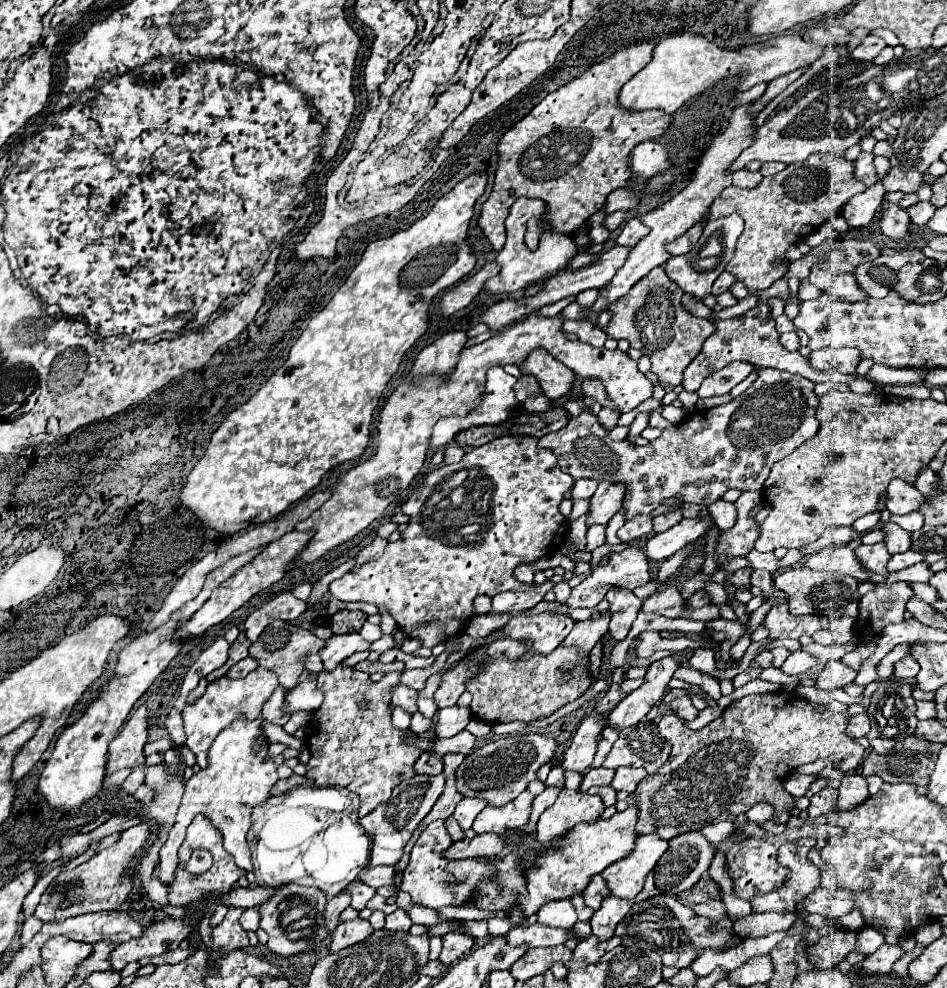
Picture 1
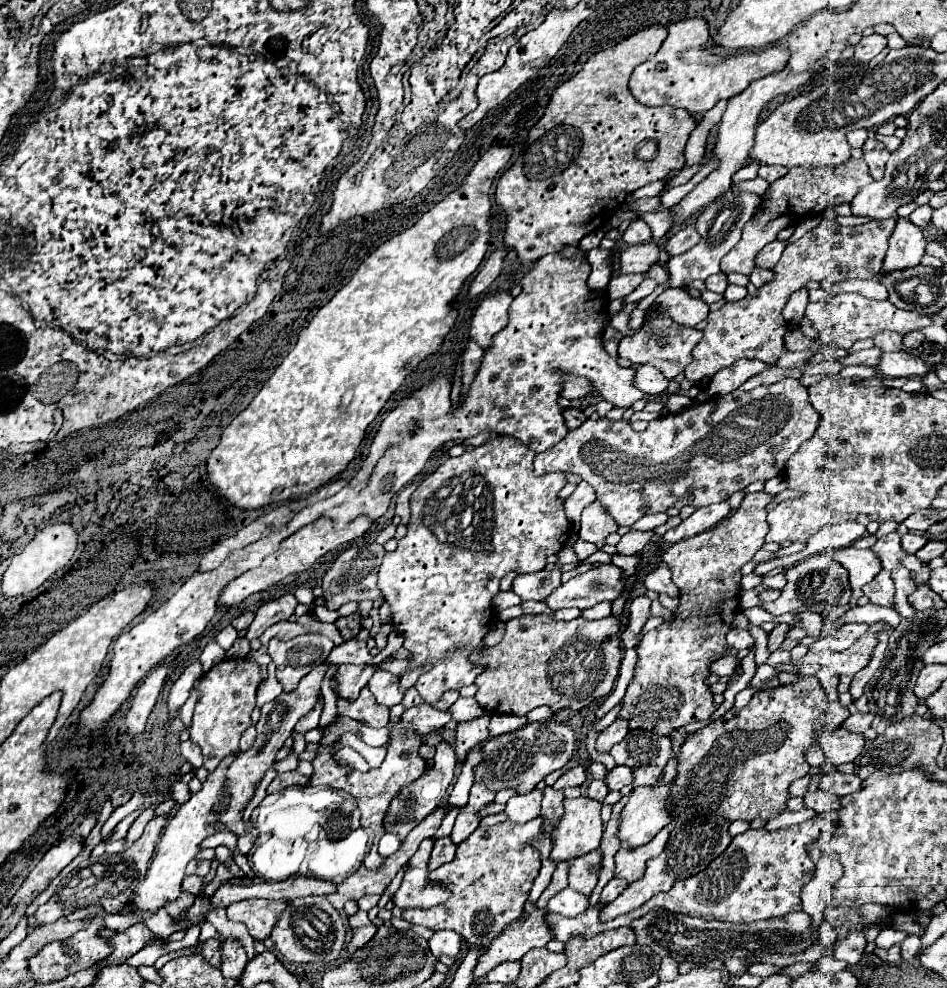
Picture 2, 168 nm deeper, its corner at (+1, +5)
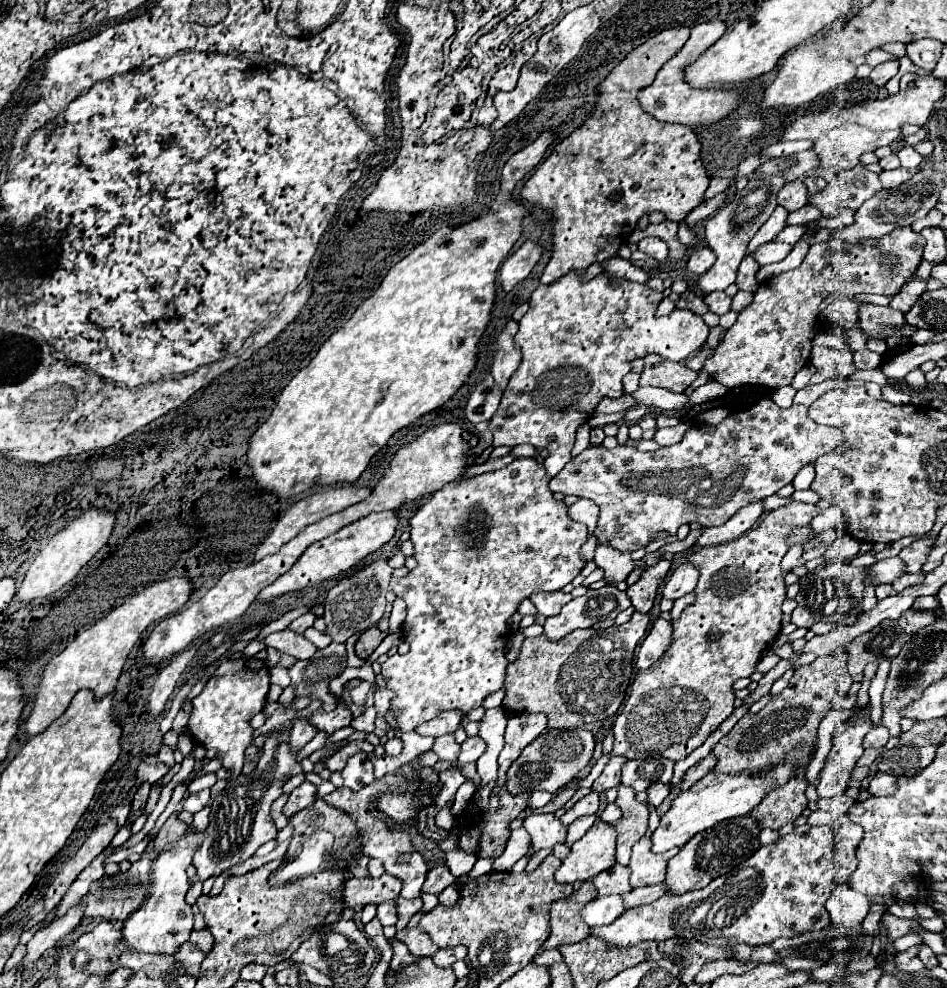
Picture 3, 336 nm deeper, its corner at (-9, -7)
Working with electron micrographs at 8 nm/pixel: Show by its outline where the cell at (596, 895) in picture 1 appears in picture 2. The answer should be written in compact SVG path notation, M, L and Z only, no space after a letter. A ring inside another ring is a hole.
M621 878L609 880L609 884L607 884L607 886L603 888L603 892L601 892L601 900L603 900L603 902L613 902L627 886L629 886L629 882L625 882L625 880L621 880Z

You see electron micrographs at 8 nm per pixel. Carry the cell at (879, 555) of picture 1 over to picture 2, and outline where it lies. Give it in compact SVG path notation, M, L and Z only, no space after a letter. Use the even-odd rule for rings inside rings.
M891 532L883 538L879 538L871 550L879 556L885 570L895 570L901 566L907 570L919 570L921 568L921 562L913 554L907 554L901 548L901 534L897 534L897 532Z

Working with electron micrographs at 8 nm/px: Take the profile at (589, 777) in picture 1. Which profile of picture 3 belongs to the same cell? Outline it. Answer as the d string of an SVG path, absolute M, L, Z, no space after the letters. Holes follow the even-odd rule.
M655 782L655 786L649 786L647 790L647 798L653 806L661 806L661 802L667 798L669 794L669 784L663 784L663 782Z

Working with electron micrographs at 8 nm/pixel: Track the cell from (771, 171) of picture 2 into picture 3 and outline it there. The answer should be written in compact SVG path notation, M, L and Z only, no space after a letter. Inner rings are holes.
M801 180L787 182L777 194L777 202L787 210L803 208L807 204L807 186Z

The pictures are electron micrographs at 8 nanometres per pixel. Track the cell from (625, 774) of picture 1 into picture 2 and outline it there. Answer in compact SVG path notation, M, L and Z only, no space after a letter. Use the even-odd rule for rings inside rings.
M641 766L633 768L633 786L655 786L661 780L663 770L659 766Z

